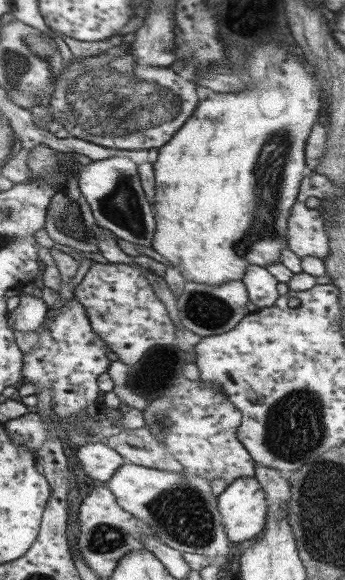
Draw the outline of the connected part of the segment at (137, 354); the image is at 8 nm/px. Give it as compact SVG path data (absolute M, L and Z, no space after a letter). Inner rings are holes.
M94 262L72 293L88 311L92 331L108 344L113 357L128 366L139 362L153 346L171 345L175 341L175 327L169 313L139 267Z

